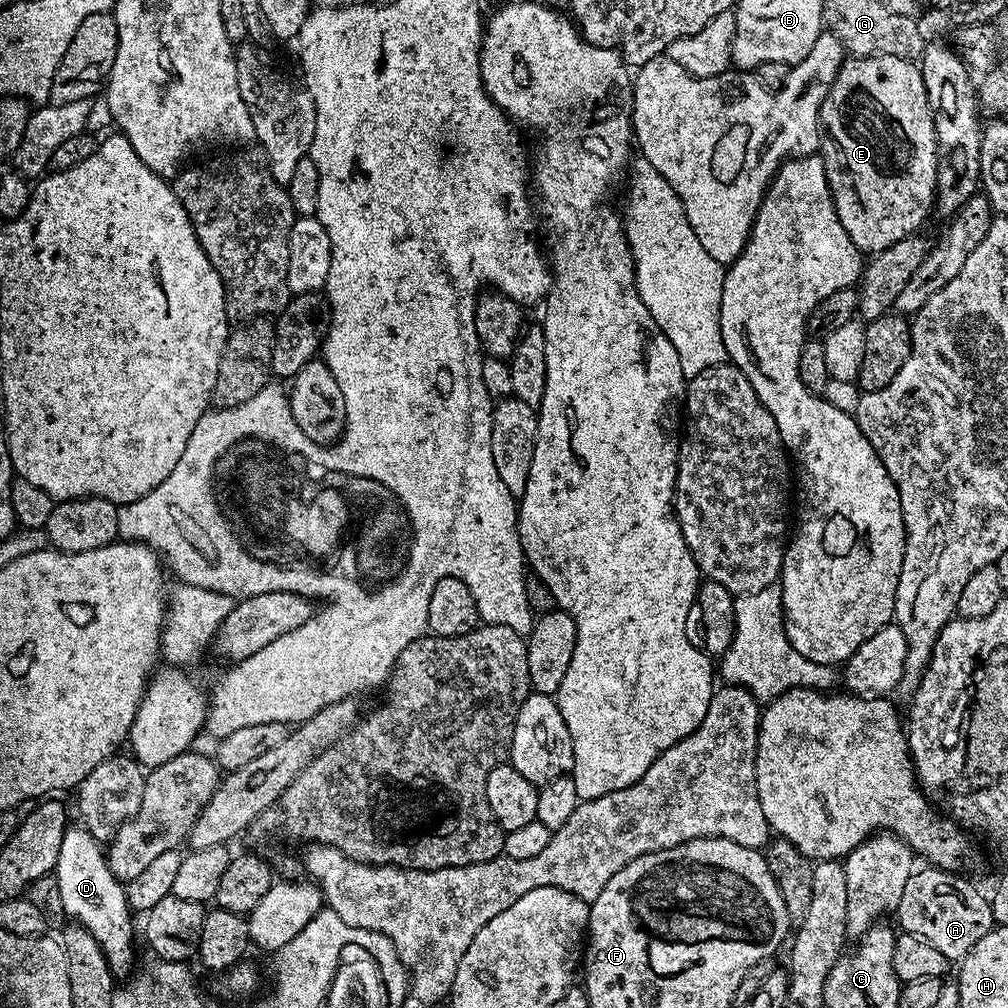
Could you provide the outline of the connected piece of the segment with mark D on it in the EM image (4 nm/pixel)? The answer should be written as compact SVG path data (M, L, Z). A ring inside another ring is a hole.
M83 826L69 827L62 838L62 850L58 850L54 874L62 893L65 917L81 924L98 938L98 946L102 946L102 954L106 954L113 977L127 977L133 971L132 959L136 956L136 948L132 945L134 913L128 907L125 885L108 869L108 858L101 841L92 837Z

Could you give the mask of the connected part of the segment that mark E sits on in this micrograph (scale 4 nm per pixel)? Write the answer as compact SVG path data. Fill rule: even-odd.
M857 56L845 59L843 66L838 70L836 81L832 84L830 94L820 107L820 127L826 137L822 144L822 155L828 185L832 188L832 200L836 204L838 218L842 222L842 226L846 226L846 234L850 234L854 246L858 246L861 253L875 254L886 250L886 246L894 246L894 242L913 235L919 229L916 227L927 218L928 212L930 216L936 203L936 186L940 178L938 166L941 157L936 146L936 127L928 105L926 86L922 82L919 67L913 61L893 56Z

